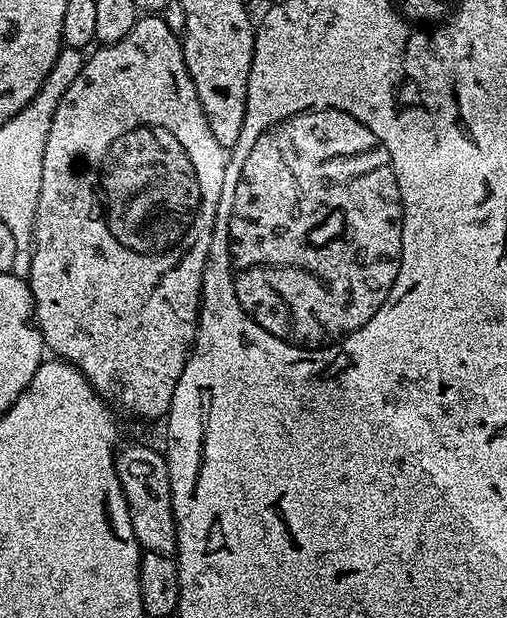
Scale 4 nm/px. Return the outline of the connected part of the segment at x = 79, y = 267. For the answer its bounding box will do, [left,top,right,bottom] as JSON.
[29,16,229,419]

